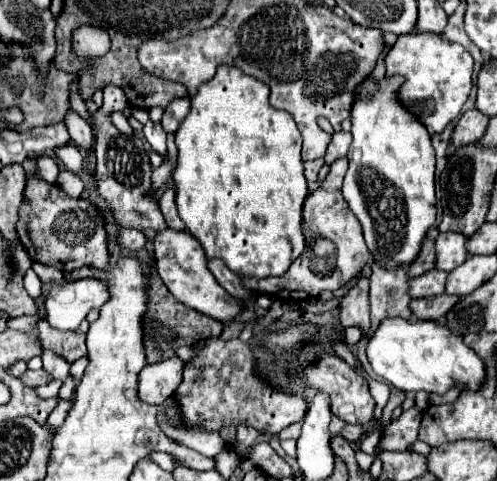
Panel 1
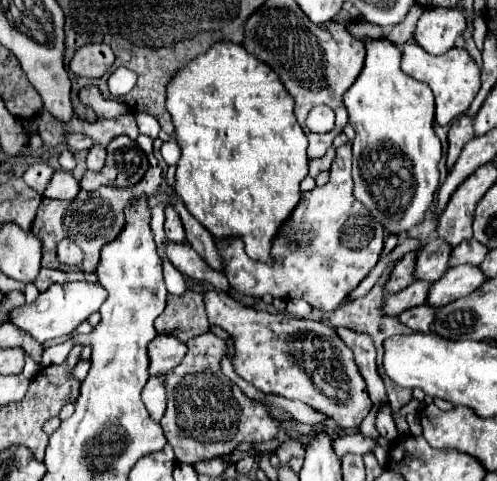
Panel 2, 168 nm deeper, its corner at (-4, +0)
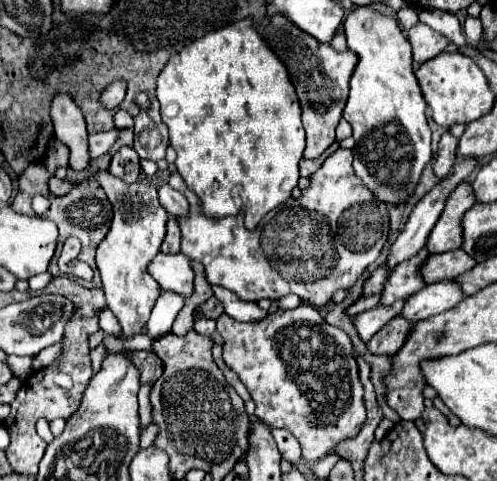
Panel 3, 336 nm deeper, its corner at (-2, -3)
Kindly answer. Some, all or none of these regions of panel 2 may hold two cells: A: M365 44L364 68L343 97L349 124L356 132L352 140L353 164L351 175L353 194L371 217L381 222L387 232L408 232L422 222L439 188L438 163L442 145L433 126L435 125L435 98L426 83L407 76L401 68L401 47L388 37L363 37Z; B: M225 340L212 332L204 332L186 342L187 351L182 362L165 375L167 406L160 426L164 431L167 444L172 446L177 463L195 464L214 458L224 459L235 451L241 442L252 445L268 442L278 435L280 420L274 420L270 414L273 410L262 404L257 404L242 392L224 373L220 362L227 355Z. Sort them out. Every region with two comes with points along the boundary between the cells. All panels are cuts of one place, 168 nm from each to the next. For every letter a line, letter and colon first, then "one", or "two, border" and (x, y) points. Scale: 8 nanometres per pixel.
A: one
B: one

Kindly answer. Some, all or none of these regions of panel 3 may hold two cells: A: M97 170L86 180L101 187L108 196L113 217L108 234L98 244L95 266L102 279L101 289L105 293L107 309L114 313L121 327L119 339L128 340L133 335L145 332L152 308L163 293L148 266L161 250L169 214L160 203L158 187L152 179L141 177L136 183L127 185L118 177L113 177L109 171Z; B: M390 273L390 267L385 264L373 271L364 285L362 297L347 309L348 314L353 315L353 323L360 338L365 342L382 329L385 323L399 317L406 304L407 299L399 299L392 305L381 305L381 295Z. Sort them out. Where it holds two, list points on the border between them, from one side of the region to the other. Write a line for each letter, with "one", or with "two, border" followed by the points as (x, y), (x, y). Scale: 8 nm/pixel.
A: one
B: two, border (380, 304), (368, 310), (358, 312), (353, 316)

